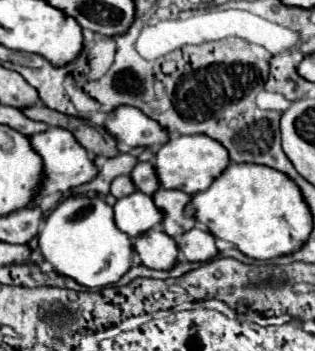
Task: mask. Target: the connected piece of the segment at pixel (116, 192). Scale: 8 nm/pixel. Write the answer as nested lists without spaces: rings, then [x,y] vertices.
[[[122,175],[122,177],[116,177],[110,185],[110,195],[114,195],[116,199],[118,197],[124,197],[124,195],[130,195],[132,191],[136,191],[132,179],[128,175]]]

